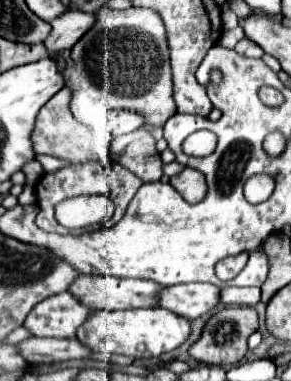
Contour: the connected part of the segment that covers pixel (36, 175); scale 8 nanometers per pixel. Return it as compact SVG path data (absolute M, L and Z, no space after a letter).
M36 160L28 162L28 164L22 168L22 172L26 174L26 186L34 186L34 184L42 178L42 174L44 174L40 162L36 162Z

